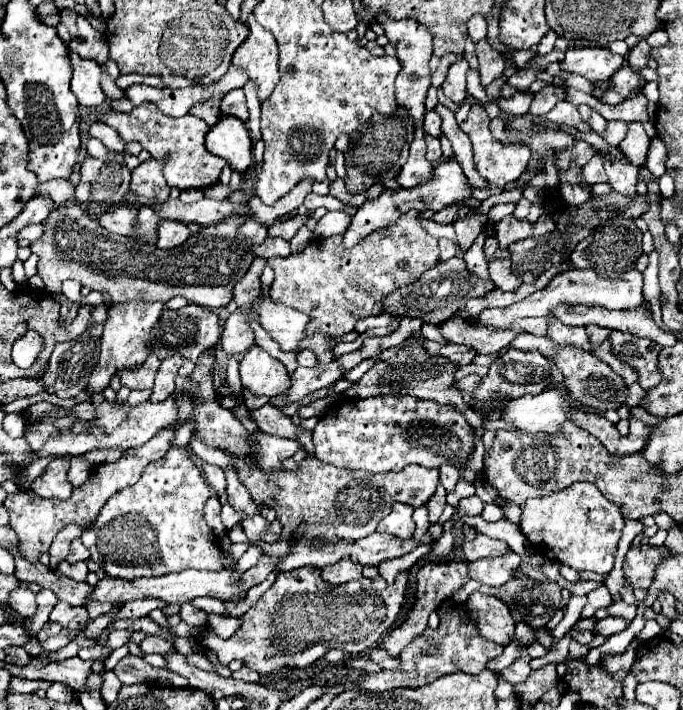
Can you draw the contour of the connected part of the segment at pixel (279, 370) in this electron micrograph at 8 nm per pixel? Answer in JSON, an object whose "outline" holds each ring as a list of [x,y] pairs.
{"outline":[[[256,344],[240,360],[240,378],[242,386],[254,396],[272,398],[286,394],[290,388],[286,368]]]}

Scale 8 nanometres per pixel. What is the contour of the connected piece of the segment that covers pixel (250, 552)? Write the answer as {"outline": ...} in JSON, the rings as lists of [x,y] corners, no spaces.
{"outline":[[[256,545],[250,546],[249,549],[243,554],[243,556],[236,563],[236,567],[239,570],[247,571],[248,569],[254,567],[260,557],[264,555],[264,552]]]}

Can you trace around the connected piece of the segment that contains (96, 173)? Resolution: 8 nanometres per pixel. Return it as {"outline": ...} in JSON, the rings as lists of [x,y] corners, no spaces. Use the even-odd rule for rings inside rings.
{"outline":[[[112,152],[112,158],[108,160],[86,156],[80,170],[82,178],[76,186],[76,202],[92,216],[100,216],[106,210],[106,198],[118,198],[118,204],[126,198],[130,170],[126,168],[122,154]]]}

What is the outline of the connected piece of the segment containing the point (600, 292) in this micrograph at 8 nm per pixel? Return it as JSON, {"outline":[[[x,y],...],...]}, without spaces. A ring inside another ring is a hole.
{"outline":[[[566,270],[562,274],[556,274],[542,290],[530,294],[528,298],[510,304],[506,308],[486,308],[480,312],[478,320],[474,326],[486,326],[492,330],[506,330],[512,326],[514,320],[518,318],[534,318],[534,316],[548,316],[552,308],[556,306],[576,306],[576,304],[596,304],[604,306],[608,310],[626,310],[626,308],[636,308],[644,302],[642,298],[642,274],[636,270],[628,270],[620,280],[604,280],[598,278],[596,272],[592,270]]]}

